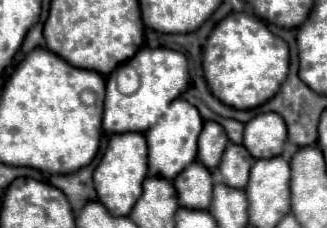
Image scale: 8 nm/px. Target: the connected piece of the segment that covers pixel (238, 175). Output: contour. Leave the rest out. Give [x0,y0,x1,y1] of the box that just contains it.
[217,144,255,188]

